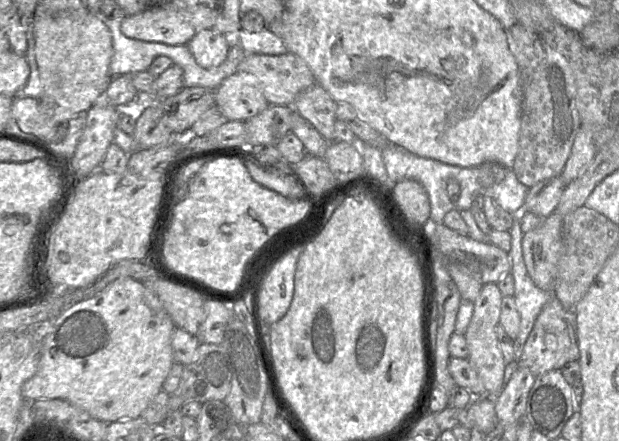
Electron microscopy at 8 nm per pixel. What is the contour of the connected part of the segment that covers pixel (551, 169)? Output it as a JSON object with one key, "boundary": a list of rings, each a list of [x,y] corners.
{"boundary":[[[516,23],[507,29],[507,41],[519,68],[522,91],[519,148],[512,170],[520,183],[531,188],[540,181],[560,176],[570,156],[580,127],[575,79],[569,60],[532,30]]]}

